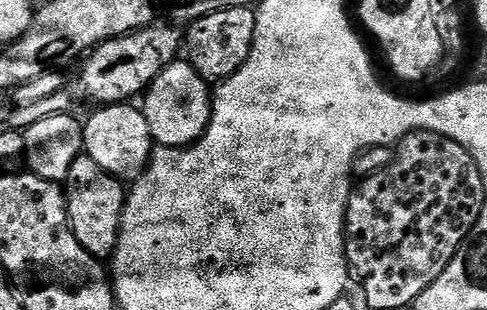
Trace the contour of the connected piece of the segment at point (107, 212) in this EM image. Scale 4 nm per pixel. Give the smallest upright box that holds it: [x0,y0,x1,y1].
[66,156,126,259]

